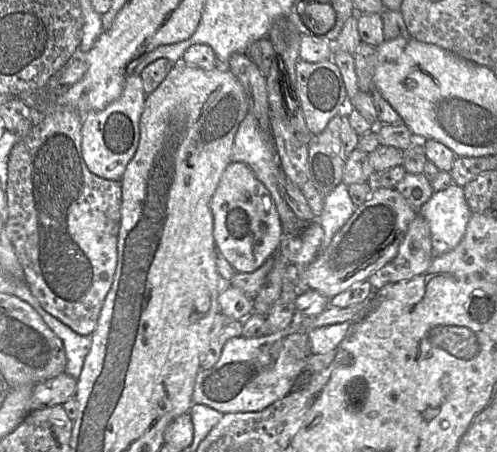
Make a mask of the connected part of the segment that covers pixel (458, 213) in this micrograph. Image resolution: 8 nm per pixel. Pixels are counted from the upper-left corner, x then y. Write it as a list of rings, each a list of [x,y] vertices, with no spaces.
[[[452,184],[435,192],[418,212],[430,227],[433,257],[454,249],[472,216],[462,187]]]

